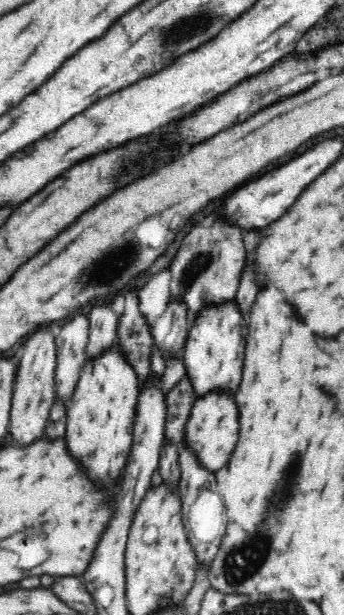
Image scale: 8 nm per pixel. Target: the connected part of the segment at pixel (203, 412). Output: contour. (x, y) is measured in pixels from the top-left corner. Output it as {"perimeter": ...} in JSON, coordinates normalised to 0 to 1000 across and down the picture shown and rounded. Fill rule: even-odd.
{"perimeter":[[[625,633],[610,641],[573,646],[538,694],[538,720],[581,756],[631,767],[669,750],[695,712],[695,678],[680,641],[645,641]]]}

